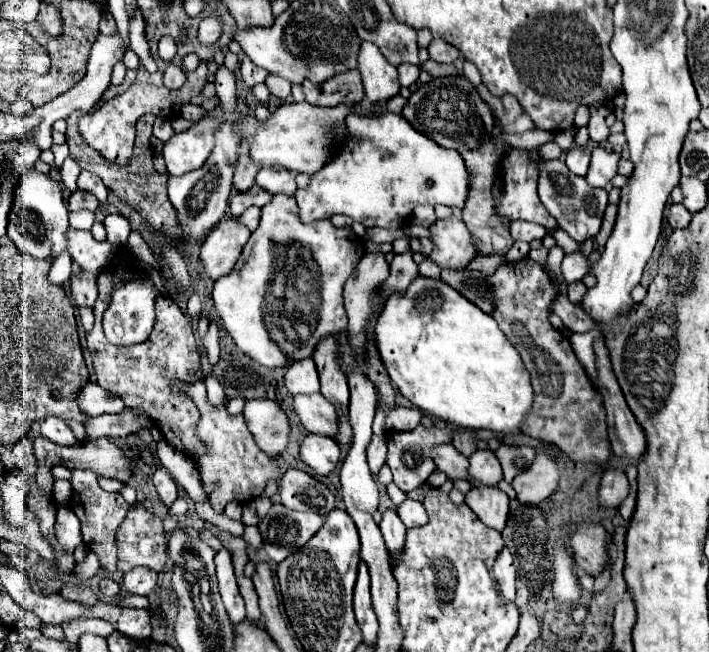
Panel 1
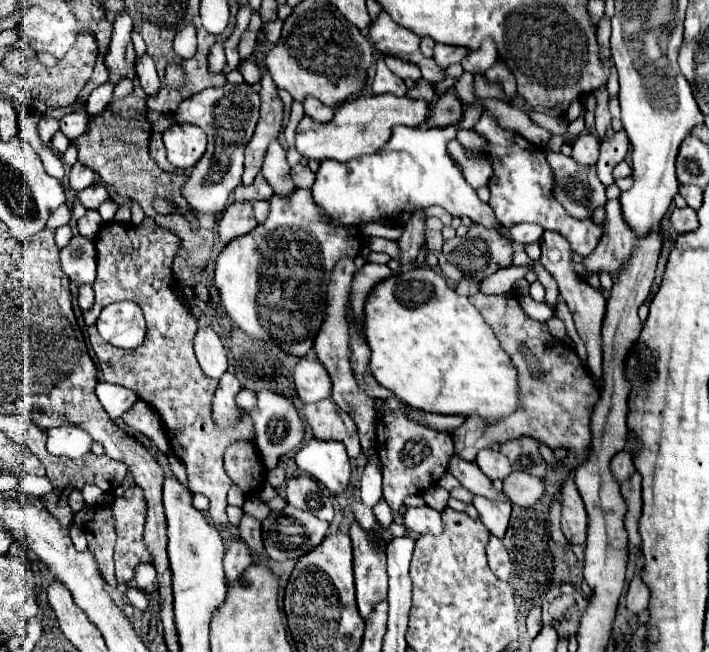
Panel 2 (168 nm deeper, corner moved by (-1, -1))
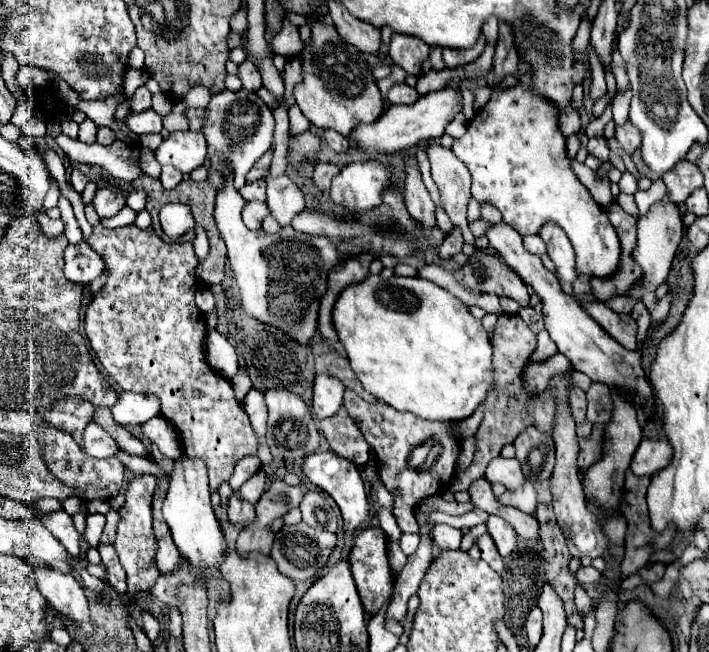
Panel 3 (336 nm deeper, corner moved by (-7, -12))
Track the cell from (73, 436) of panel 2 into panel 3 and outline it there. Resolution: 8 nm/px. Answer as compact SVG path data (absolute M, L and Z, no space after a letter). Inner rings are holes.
M90 422L84 430L84 452L92 458L110 458L118 452L116 440L98 424Z

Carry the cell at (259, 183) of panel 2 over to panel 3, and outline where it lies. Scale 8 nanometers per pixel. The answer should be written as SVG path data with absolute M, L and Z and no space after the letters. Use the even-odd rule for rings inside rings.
M256 180L252 184L244 184L244 188L240 188L240 194L244 196L244 200L260 200L266 202L266 180Z

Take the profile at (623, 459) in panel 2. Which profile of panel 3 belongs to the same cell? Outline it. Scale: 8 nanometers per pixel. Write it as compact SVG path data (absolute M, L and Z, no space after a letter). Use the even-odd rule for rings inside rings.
M642 438L634 458L632 458L632 472L636 476L644 476L646 472L658 472L666 468L672 460L672 446L664 438Z

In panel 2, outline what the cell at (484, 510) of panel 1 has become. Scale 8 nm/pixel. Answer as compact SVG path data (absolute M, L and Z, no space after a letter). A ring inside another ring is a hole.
M474 497L474 507L478 511L480 521L488 527L488 531L502 539L506 529L508 529L508 521L510 521L510 501L490 501L486 497Z

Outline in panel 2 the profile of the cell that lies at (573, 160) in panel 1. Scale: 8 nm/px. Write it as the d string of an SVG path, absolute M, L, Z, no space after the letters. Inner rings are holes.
M584 131L580 133L580 137L572 143L572 159L578 165L594 165L598 161L598 149L600 149L600 141L598 137L594 137L592 133Z

